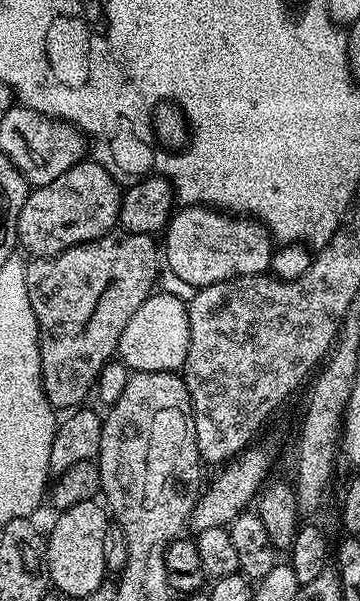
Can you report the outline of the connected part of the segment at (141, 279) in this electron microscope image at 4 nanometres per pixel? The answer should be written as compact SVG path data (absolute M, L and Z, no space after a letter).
M114 231L104 233L99 239L88 241L82 245L71 247L67 251L57 253L53 257L33 257L26 264L25 278L27 279L27 299L31 299L31 311L35 311L35 319L37 320L37 328L41 334L41 382L43 383L43 391L47 395L47 399L53 405L54 410L73 411L82 404L81 401L93 389L93 384L97 381L97 376L101 373L101 368L109 361L109 356L117 353L117 344L123 329L127 326L127 321L135 311L154 292L155 286L159 281L159 268L157 269L157 259L159 263L159 245L157 245L152 236L147 233L127 233L124 231Z

